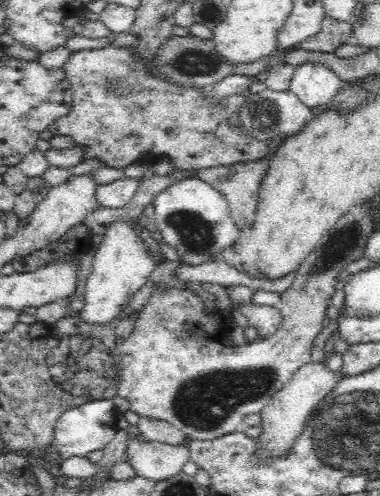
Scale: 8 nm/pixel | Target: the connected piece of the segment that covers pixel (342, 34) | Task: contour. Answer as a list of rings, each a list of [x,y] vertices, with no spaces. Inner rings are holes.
[[[324,16],[320,30],[299,42],[296,48],[308,52],[334,53],[338,46],[350,41],[352,29],[352,22],[338,22]]]

